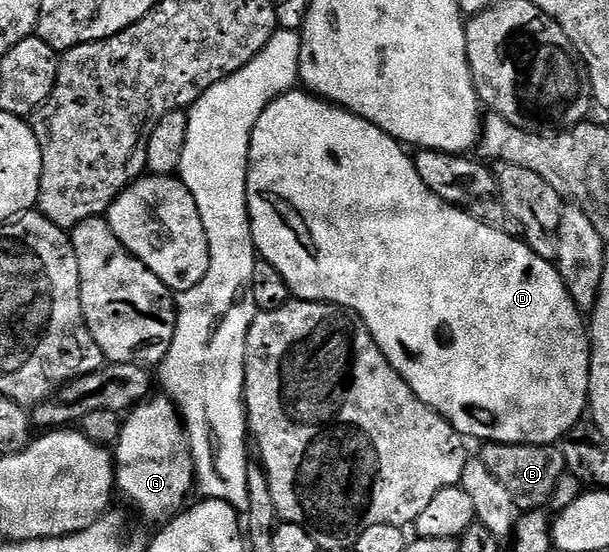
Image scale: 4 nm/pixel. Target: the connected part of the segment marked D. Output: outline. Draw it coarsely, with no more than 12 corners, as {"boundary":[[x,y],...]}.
{"boundary":[[302,88],[250,133],[261,261],[467,439],[583,421],[557,265]]}

